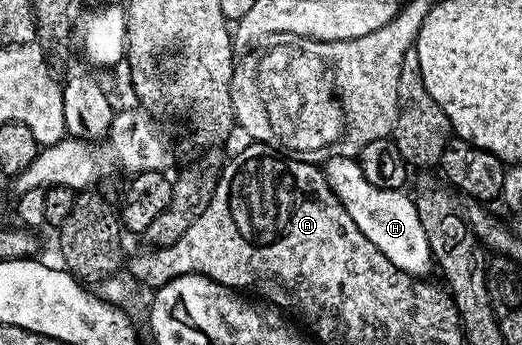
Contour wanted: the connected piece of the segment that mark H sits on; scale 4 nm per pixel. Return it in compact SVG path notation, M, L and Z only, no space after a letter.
M334 154L323 163L323 174L329 187L337 194L337 200L347 209L351 221L387 257L387 261L397 264L400 271L414 277L425 277L431 271L431 256L427 233L423 233L423 225L419 221L416 202L404 194L404 190L379 188L371 184L364 176L362 164L356 158Z

